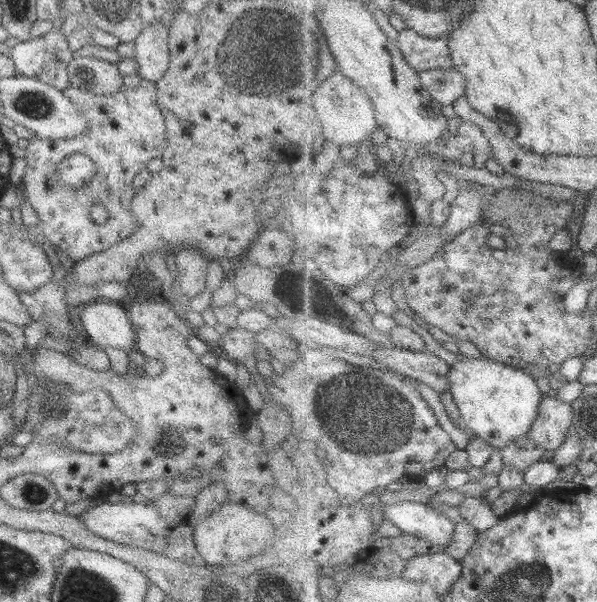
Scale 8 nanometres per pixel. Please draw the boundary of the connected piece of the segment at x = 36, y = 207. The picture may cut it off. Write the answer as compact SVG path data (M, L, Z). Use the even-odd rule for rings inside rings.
M140 79L135 88L121 85L116 92L106 95L93 95L72 85L61 91L86 119L87 129L64 140L32 137L25 148L26 165L21 182L25 198L38 217L41 233L75 263L114 246L134 232L131 200L136 190L132 188L132 178L148 160L160 156L167 133L152 81ZM76 153L88 156L93 162L92 178L80 188L69 187L57 179L57 164ZM98 204L108 214L101 224L88 217L90 208Z

